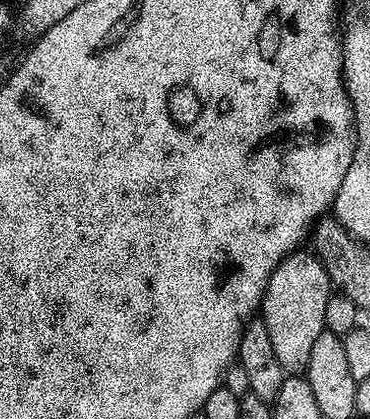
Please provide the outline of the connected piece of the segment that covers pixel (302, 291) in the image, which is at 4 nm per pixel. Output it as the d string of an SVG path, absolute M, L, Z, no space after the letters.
M295 250L276 265L260 308L262 324L268 329L268 341L272 341L272 353L276 353L276 361L280 361L283 372L290 377L298 377L305 372L312 345L325 328L324 309L332 294L328 273L318 256L314 253L305 255L304 252Z

